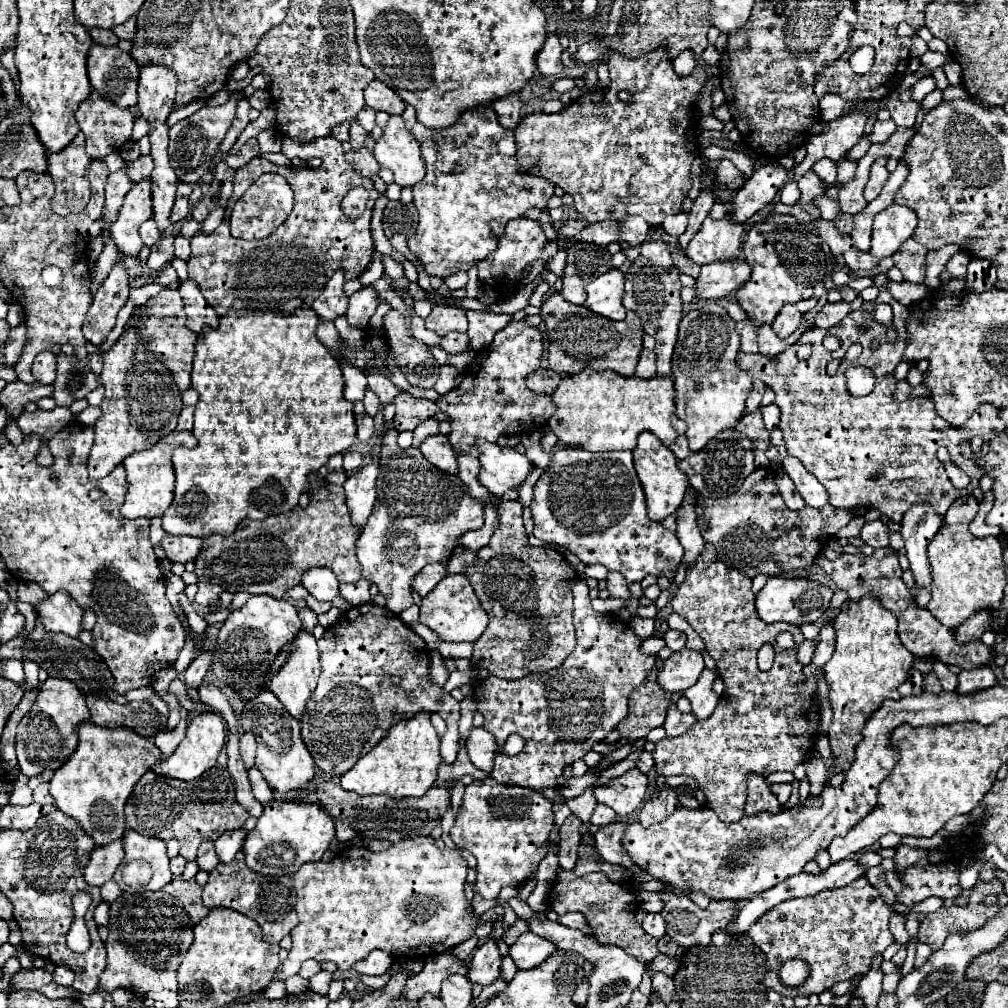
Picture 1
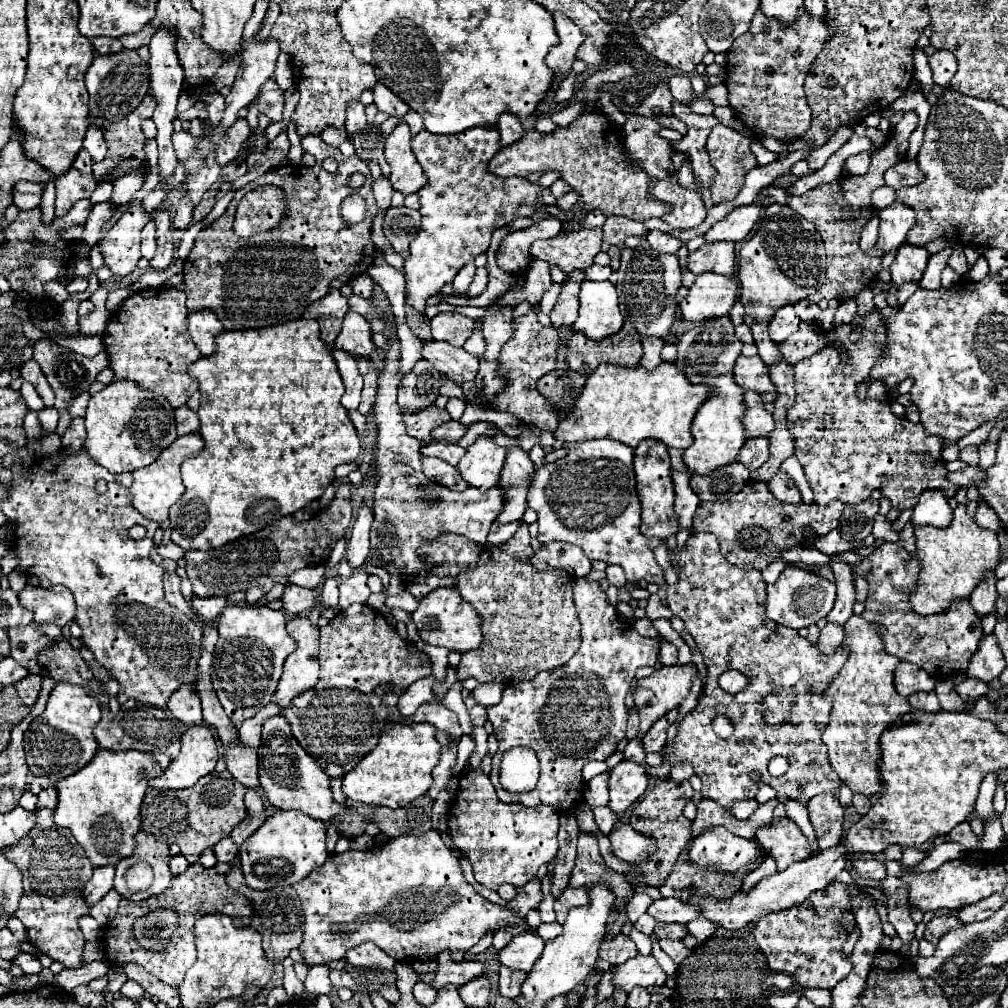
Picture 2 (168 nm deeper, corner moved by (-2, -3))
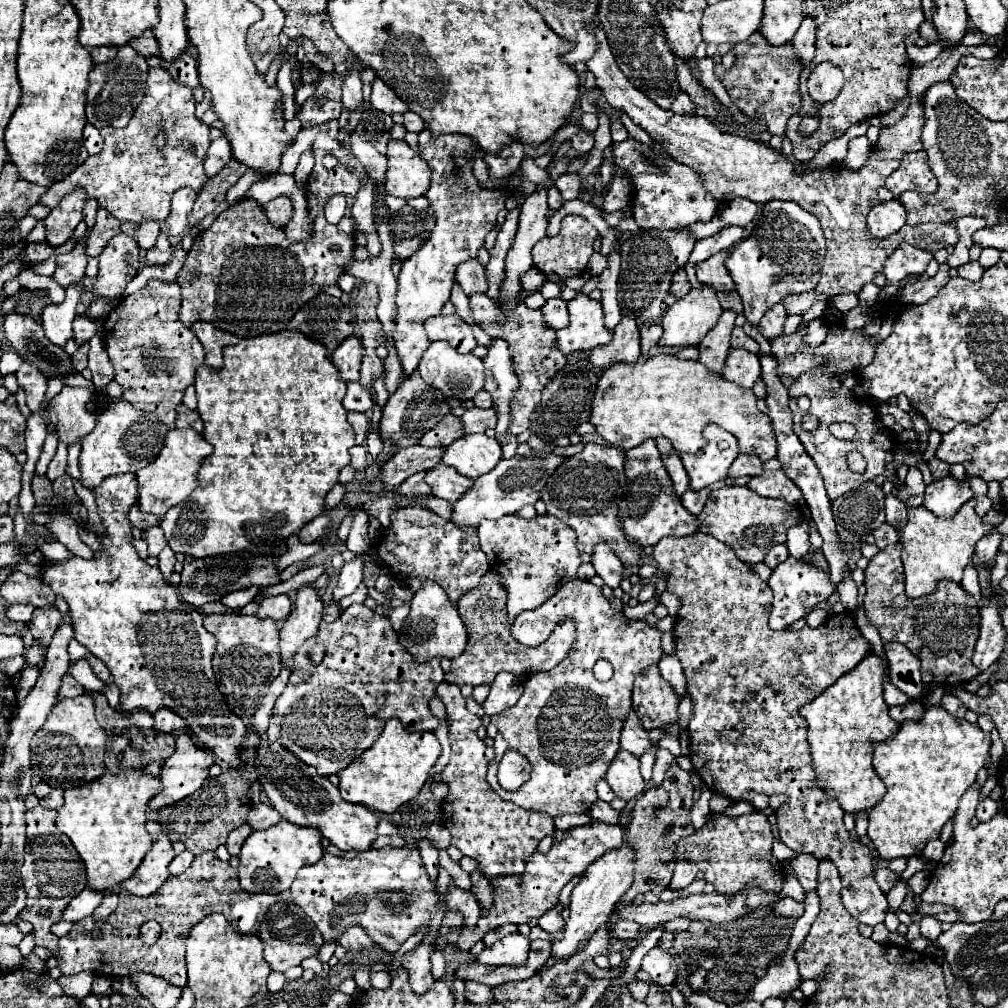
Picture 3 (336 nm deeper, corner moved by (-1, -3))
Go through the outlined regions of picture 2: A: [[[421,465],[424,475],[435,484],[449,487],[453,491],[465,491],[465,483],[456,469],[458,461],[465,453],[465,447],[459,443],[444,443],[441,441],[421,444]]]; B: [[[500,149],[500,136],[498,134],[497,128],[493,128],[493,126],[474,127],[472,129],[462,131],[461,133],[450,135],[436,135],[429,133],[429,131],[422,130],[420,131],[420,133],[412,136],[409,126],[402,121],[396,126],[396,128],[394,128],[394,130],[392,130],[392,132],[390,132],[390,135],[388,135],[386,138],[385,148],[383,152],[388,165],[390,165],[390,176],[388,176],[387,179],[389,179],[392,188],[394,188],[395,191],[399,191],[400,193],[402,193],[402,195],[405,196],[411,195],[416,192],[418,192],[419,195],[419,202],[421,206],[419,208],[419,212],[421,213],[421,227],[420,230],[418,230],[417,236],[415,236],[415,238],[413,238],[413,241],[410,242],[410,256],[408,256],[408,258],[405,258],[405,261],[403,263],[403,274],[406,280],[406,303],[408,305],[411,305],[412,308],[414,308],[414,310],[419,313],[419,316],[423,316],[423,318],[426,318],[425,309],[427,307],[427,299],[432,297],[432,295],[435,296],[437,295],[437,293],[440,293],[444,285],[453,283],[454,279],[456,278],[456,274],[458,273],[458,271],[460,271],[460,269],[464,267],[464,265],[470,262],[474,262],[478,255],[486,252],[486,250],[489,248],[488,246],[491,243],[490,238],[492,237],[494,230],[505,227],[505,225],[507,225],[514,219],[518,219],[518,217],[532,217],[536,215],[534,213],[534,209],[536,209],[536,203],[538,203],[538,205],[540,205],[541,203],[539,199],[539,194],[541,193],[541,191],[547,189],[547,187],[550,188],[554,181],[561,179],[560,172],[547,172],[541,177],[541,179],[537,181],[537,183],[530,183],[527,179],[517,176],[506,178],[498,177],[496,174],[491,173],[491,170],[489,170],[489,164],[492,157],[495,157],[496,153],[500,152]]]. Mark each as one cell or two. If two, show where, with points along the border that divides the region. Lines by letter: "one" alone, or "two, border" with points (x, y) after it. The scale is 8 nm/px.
A: two, border (422, 457), (435, 456), (455, 466)
B: two, border (413, 136), (410, 140), (411, 150), (427, 177), (425, 185), (417, 191)

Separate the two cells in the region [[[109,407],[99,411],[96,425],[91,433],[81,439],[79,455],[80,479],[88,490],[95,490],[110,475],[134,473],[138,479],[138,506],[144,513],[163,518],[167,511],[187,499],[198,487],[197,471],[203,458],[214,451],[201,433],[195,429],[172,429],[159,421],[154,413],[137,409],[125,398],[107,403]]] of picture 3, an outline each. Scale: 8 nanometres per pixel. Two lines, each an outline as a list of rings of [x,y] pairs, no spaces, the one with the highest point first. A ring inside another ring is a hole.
[[[125,398],[107,405],[109,407],[103,413],[99,411],[91,433],[81,439],[80,479],[88,490],[95,490],[110,475],[135,474],[142,467],[147,467],[159,456],[170,430],[154,413],[137,409]]]
[[[172,429],[167,432],[163,449],[155,461],[135,472],[138,479],[138,506],[144,513],[163,518],[167,511],[187,499],[198,487],[197,471],[203,458],[213,453],[211,446],[195,429]]]

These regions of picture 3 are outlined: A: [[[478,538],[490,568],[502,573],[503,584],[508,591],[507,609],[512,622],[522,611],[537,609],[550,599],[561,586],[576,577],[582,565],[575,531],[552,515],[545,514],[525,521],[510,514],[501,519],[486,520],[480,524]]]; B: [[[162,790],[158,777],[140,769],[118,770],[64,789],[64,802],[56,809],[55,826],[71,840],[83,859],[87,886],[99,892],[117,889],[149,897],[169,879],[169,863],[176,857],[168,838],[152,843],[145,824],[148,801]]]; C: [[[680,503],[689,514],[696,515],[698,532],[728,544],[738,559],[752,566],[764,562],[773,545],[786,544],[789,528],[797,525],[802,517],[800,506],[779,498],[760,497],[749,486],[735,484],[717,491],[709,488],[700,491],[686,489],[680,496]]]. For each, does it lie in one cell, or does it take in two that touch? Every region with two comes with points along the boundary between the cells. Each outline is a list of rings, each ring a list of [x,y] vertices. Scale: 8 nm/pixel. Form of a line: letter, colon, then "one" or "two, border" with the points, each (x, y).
A: one
B: two, border (152, 843), (133, 872), (119, 884), (119, 888)
C: two, border (712, 490), (704, 503), (696, 516)

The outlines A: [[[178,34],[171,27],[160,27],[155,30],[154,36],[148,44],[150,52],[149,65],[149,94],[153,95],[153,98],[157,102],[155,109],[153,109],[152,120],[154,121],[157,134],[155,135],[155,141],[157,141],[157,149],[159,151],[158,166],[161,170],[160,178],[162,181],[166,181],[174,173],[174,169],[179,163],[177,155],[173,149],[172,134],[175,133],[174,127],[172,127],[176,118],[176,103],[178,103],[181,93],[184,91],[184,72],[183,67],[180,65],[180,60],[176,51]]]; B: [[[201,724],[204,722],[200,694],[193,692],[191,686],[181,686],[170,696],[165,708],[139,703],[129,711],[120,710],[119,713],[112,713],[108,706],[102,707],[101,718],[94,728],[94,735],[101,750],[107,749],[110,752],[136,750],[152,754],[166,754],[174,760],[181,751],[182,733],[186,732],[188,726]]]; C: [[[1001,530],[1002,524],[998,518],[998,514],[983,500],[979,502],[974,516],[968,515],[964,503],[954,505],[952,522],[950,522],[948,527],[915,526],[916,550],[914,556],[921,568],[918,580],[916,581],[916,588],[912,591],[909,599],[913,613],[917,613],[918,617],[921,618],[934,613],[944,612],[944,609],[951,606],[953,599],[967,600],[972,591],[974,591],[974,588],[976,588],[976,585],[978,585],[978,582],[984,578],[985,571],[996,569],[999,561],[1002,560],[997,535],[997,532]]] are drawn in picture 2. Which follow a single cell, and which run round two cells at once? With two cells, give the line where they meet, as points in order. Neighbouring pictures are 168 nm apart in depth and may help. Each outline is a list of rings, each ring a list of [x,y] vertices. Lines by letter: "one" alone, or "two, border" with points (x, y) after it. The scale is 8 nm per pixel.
A: one
B: two, border (165, 708), (176, 718), (187, 726)
C: two, border (973, 516), (979, 524), (996, 532)

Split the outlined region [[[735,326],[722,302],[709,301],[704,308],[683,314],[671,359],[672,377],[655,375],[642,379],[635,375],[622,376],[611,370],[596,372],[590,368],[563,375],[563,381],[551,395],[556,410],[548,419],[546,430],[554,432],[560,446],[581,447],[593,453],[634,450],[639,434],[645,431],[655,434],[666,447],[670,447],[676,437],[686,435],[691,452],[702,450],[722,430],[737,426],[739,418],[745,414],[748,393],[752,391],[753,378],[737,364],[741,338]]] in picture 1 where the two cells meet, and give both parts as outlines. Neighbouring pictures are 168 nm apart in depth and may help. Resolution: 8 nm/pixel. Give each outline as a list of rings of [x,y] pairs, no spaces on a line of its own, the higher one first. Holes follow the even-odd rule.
[[[709,301],[705,303],[704,308],[698,308],[698,310],[690,310],[687,314],[683,314],[683,318],[679,325],[677,340],[675,344],[675,348],[673,351],[672,359],[671,359],[671,367],[672,367],[672,377],[675,388],[675,409],[678,418],[686,422],[686,439],[689,443],[689,448],[691,452],[696,452],[697,450],[702,450],[706,443],[711,441],[712,438],[717,436],[717,434],[721,433],[722,430],[727,430],[737,426],[737,422],[743,414],[745,414],[745,402],[748,397],[748,393],[752,391],[753,386],[753,378],[749,376],[745,370],[742,370],[737,364],[737,357],[740,351],[740,343],[741,338],[736,332],[735,329],[736,323],[729,316],[726,309],[723,307],[722,302],[717,301]]]
[[[590,368],[572,375],[563,375],[563,381],[551,395],[552,403],[556,406],[554,415],[548,419],[546,430],[554,432],[560,446],[581,447],[589,452],[631,451],[637,446],[641,432],[650,431],[666,447],[675,442],[676,437],[685,435],[687,424],[678,418],[675,409],[675,388],[673,377],[655,375],[648,379],[639,376],[622,376],[617,372],[605,370],[596,372]]]

